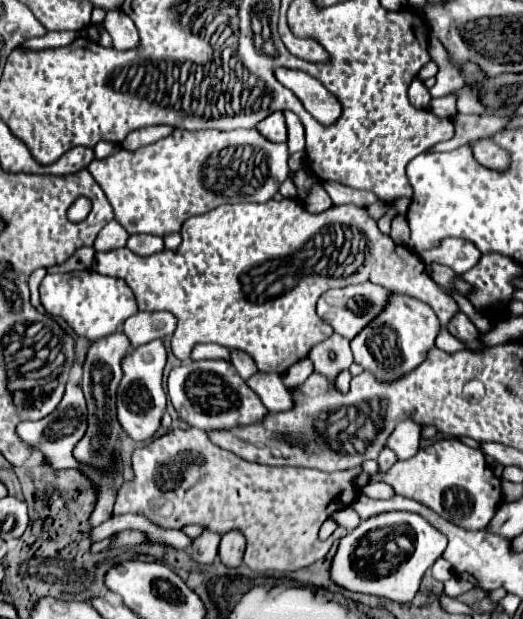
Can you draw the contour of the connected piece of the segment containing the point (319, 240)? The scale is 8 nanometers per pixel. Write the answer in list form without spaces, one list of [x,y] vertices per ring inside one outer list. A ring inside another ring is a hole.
[[[281,199],[267,203],[239,203],[221,205],[209,213],[189,217],[181,227],[183,245],[175,251],[159,251],[149,257],[135,255],[131,249],[117,249],[109,253],[97,253],[93,269],[101,275],[123,277],[137,299],[139,311],[171,311],[177,317],[177,329],[171,339],[171,351],[177,359],[187,361],[195,343],[217,343],[223,347],[235,347],[249,353],[259,371],[283,375],[291,365],[305,359],[313,345],[333,335],[333,327],[319,319],[315,303],[321,293],[333,287],[347,287],[353,283],[371,281],[387,287],[393,293],[415,297],[427,303],[443,327],[459,313],[455,299],[441,291],[441,287],[425,271],[425,263],[417,253],[405,245],[397,245],[389,235],[381,233],[373,217],[365,209],[353,205],[333,205],[321,213],[309,213],[301,201]],[[353,233],[363,233],[369,241],[369,255],[363,265],[351,269]]]

